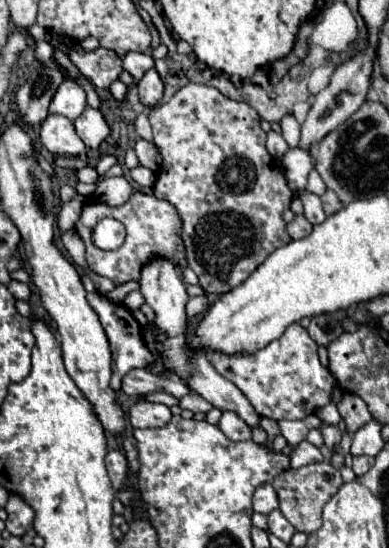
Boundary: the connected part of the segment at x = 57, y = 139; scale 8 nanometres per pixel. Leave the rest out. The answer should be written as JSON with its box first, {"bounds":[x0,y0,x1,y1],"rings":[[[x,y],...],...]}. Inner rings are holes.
{"bounds":[41,115,85,157],"rings":[[[49,115],[41,125],[43,147],[59,157],[85,155],[85,143],[75,133],[73,121],[63,115]]]}

